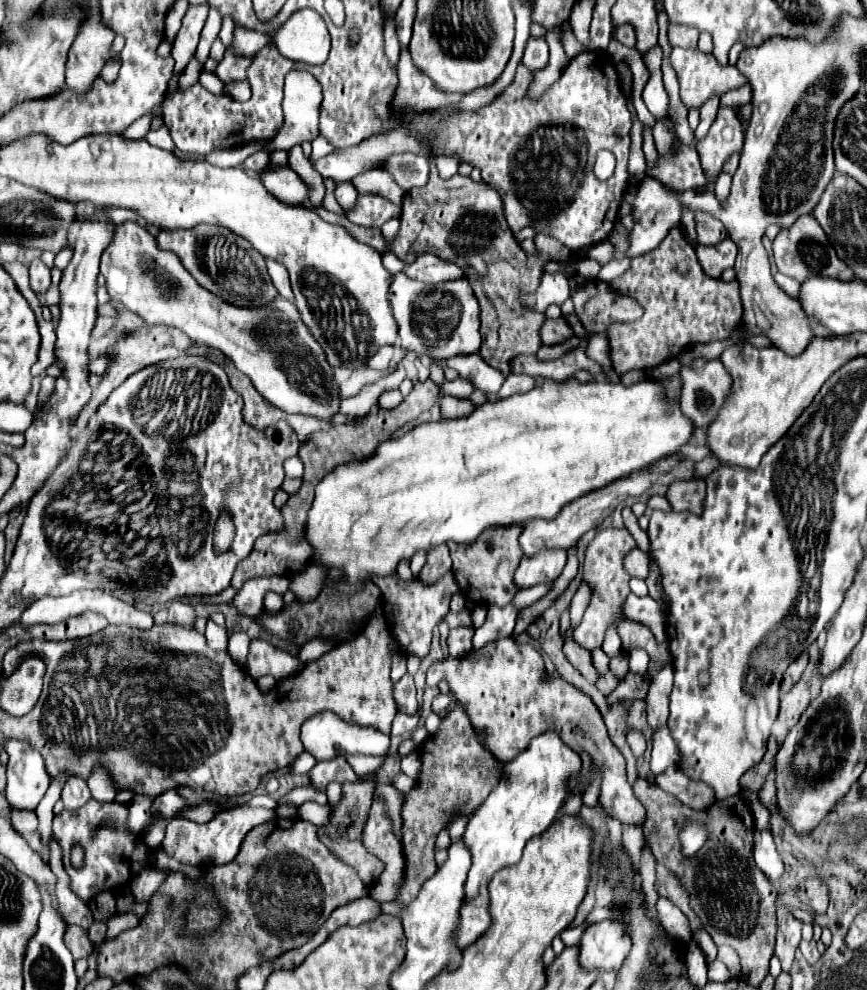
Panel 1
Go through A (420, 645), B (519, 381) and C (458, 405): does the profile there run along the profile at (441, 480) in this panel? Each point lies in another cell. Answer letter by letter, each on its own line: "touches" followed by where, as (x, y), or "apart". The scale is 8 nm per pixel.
A: touches (383, 576)
B: touches (515, 393)
C: touches (460, 417)

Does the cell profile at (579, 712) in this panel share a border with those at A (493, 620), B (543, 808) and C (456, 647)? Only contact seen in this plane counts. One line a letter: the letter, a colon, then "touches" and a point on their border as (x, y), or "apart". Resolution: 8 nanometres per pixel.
A: touches (491, 641)
B: touches (544, 733)
C: touches (461, 656)

